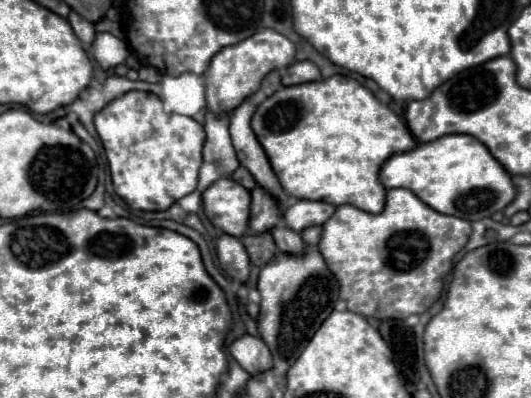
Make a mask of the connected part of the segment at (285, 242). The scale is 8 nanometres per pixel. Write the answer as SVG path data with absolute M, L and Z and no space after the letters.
M277 226L277 228L273 228L273 238L281 252L287 252L287 254L303 254L305 252L305 244L303 244L299 232L293 232L285 226Z

